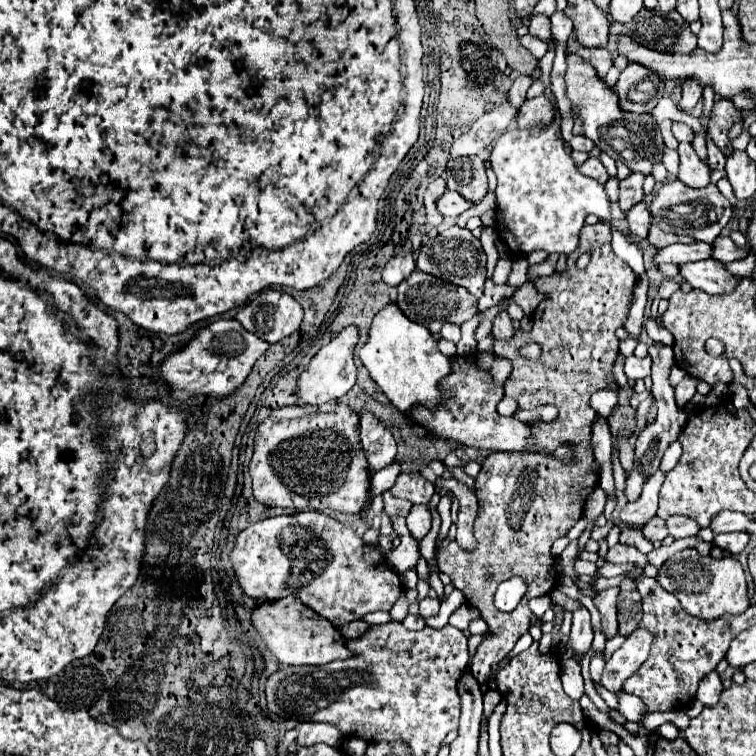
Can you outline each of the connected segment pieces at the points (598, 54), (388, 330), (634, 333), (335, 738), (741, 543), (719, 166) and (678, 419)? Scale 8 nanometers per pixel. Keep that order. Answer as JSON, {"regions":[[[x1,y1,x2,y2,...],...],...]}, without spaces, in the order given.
{"regions":[[[574,34,568,40,568,48,566,52,574,50,574,54,578,54,580,58,590,62,594,66,594,70,600,74,600,78,604,78,608,74,608,70,612,68,612,54,604,48,604,50,584,50,584,46,578,46,578,42,574,42]],[[386,304,372,320,370,338,358,352,362,364,368,368,372,380,388,396,388,400,400,410,408,412,414,404,422,404,430,410,438,408,450,394,438,390,438,382,450,372,450,360,438,350,432,332,412,322,394,304]],[[642,274,636,288,634,288,634,302,632,302,630,314,624,322,624,328,630,332,632,338,638,338,642,332,644,308,646,308,646,290,648,290,648,278,646,278,646,274]],[[299,722,294,730,300,732,300,746,312,746,312,744,320,744,320,742,338,746,344,742,338,728,330,726,328,723]],[[730,532,730,534,716,534,714,536,714,546,722,548,722,550,728,550,732,554,738,554,746,548,748,544,748,534,746,532]],[[706,137,706,146,708,152,708,165,712,170,724,170,726,165,726,156,714,144,710,137]],[[650,346,650,348,648,348,648,354,652,356,652,362,654,362,654,366,652,366,652,382,654,382,654,386,652,386,652,396,654,396,656,406,658,406,658,416,656,416,656,420,654,420,650,426,646,426,646,428,638,434,638,438,636,438,634,468,632,468,632,472,630,472,630,476,626,476,626,496,628,496,630,502,636,500,636,498,630,498,630,494,640,492,642,482,644,482,646,478,650,478,650,476,658,470,660,460,662,460,666,448,668,448,674,440,678,440,678,436,680,436,680,432,684,430,686,420,688,420,686,412,676,406,674,388,672,388,670,382,668,382,670,368,674,366,672,348,670,348,670,346,664,346,664,348,654,348,654,346]]]}

